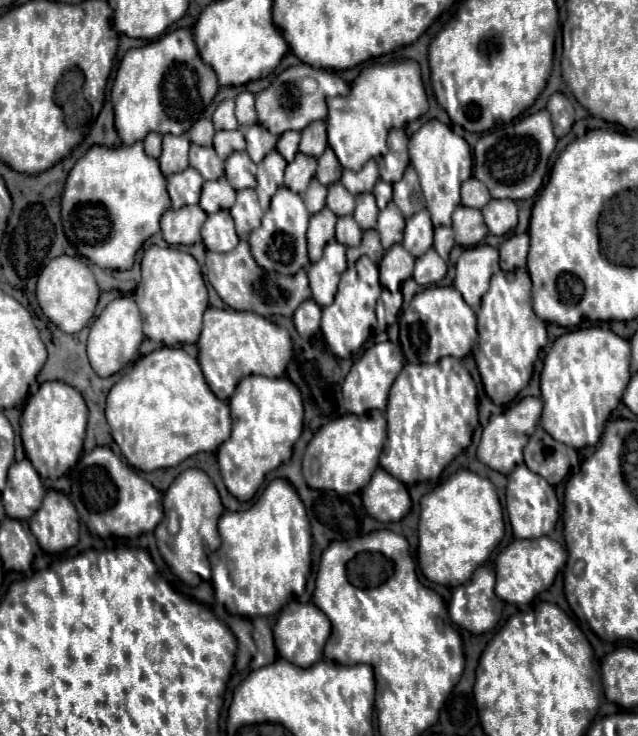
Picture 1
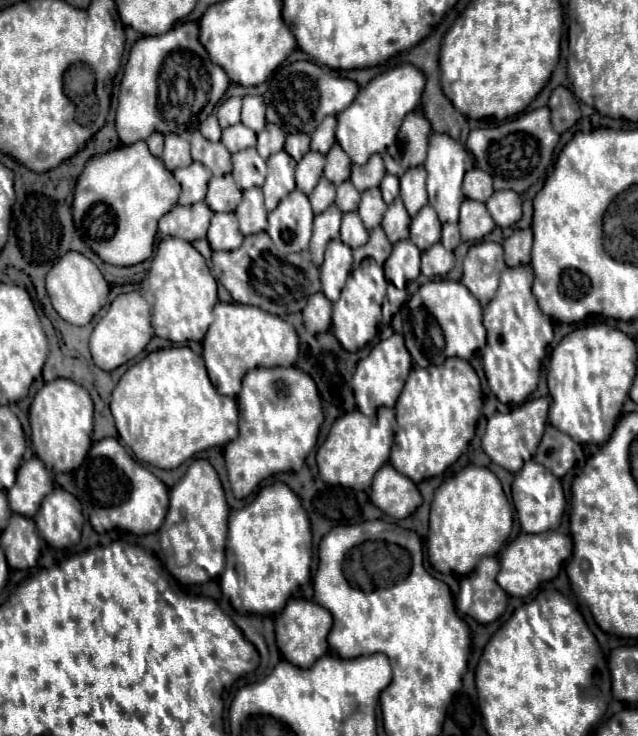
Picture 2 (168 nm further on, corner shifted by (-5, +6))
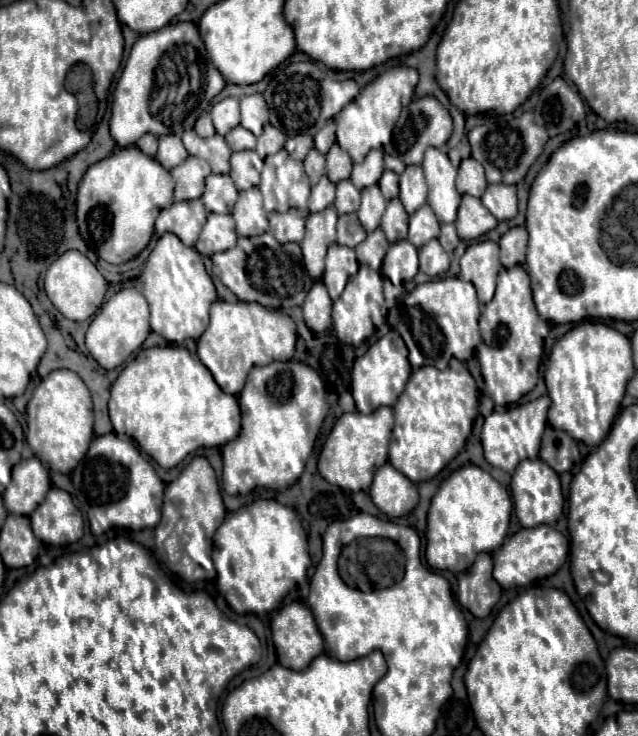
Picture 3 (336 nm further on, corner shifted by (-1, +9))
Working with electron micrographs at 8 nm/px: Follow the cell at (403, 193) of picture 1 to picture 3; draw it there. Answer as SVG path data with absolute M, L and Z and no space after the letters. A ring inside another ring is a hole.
M409 166L399 178L399 198L407 210L407 214L413 214L421 204L427 202L427 184L423 176L421 166Z

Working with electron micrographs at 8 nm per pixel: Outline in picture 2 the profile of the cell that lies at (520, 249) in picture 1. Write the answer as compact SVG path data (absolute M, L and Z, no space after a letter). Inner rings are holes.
M517 229L503 243L505 263L509 267L529 265L529 261L531 261L531 245L533 245L533 233L531 233L531 229Z

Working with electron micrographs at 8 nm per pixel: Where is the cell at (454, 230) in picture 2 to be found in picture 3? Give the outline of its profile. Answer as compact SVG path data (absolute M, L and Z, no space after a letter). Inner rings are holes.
M441 224L441 236L439 236L441 246L445 248L445 252L453 252L455 246L459 244L459 236L455 232L455 224Z

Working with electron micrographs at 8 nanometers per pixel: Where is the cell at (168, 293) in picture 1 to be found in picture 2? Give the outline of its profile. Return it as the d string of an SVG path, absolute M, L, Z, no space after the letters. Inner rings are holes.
M167 237L159 243L157 255L153 257L149 275L147 275L147 291L145 299L151 305L151 315L153 315L153 329L155 335L173 343L185 343L185 341L203 341L205 331L209 329L209 323L213 321L213 305L219 301L217 299L217 281L213 279L203 255L185 239L177 237Z

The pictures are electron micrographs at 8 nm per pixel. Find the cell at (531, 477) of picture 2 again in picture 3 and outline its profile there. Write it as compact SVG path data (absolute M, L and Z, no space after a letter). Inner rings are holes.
M521 460L513 480L511 480L511 496L513 496L513 506L515 514L521 522L523 528L535 528L541 524L553 526L557 518L563 514L563 494L561 494L561 484L559 476L555 470L551 470L545 462L541 460Z

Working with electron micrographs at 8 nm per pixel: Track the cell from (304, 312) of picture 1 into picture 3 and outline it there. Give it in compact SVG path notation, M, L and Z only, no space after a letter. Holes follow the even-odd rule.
M315 282L303 302L303 318L309 330L325 332L331 328L331 300L321 282Z

